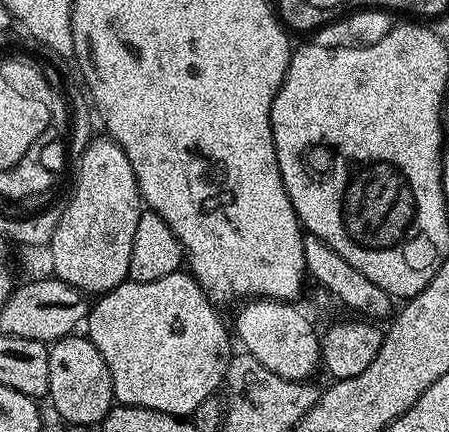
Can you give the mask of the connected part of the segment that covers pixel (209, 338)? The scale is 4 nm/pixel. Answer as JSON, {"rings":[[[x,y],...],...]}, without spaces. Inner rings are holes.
{"rings":[[[178,272],[171,276],[163,276],[163,280],[151,280],[150,282],[130,282],[126,280],[120,282],[114,290],[109,290],[106,294],[100,295],[92,303],[87,315],[87,327],[89,326],[87,337],[95,344],[95,348],[99,348],[99,356],[103,356],[103,360],[111,372],[114,399],[123,406],[138,406],[148,410],[158,410],[164,414],[191,416],[195,412],[195,408],[199,408],[199,404],[203,404],[203,400],[214,397],[222,389],[231,357],[231,349],[229,350],[231,334],[230,331],[229,334],[225,331],[225,326],[221,323],[217,310],[218,307],[210,302],[209,295],[206,294],[205,289],[188,272]]]}

